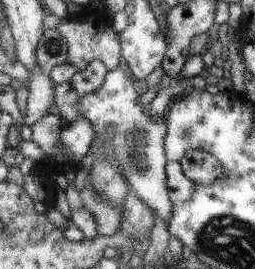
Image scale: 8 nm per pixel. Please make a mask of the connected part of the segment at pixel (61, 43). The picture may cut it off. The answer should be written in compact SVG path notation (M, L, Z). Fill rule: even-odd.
M46 29L41 35L36 49L36 64L48 74L55 65L67 61L68 42L56 29Z

